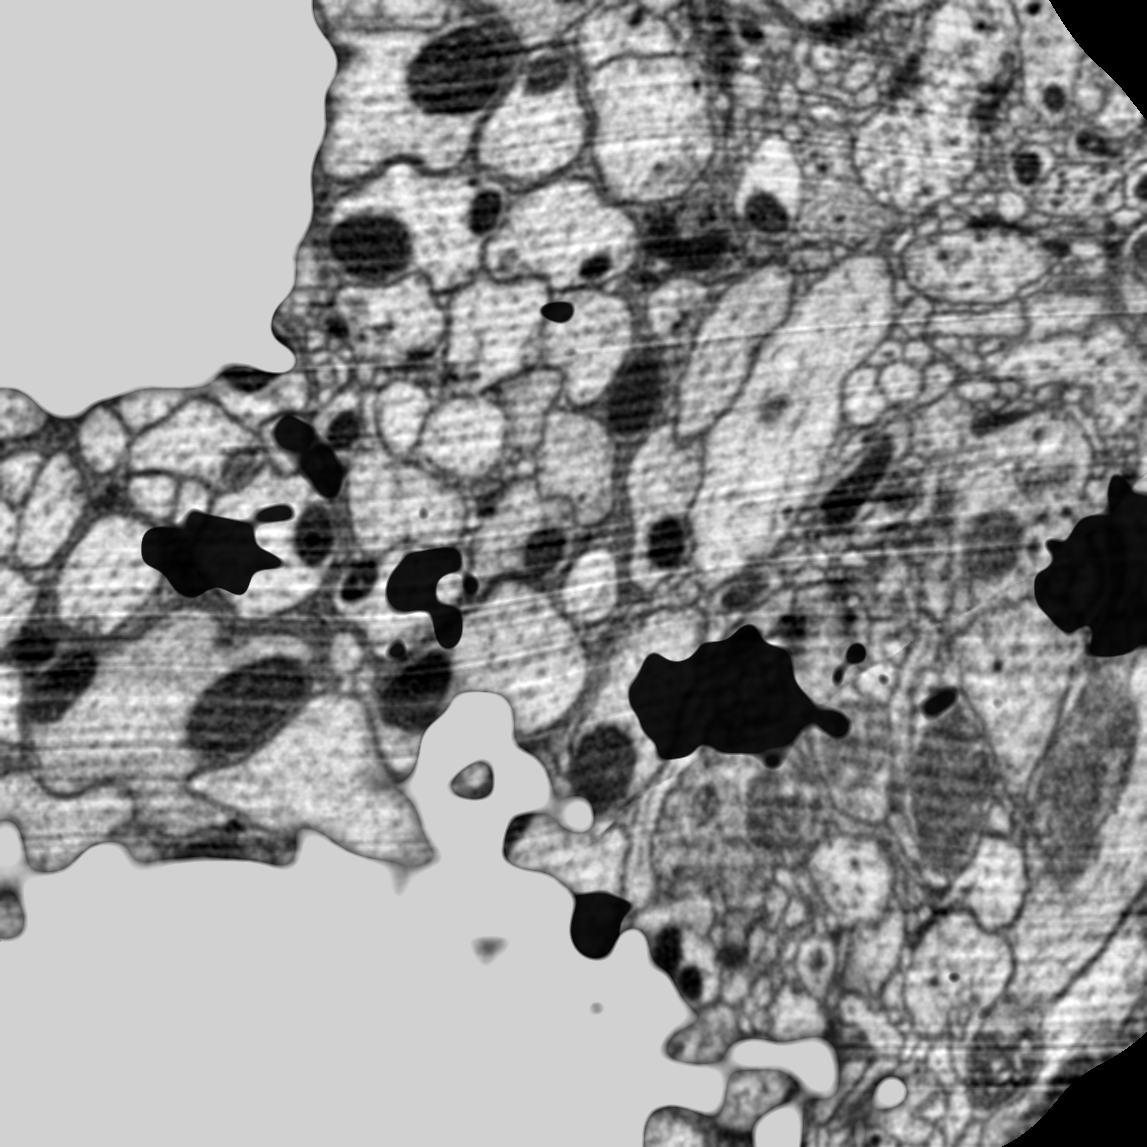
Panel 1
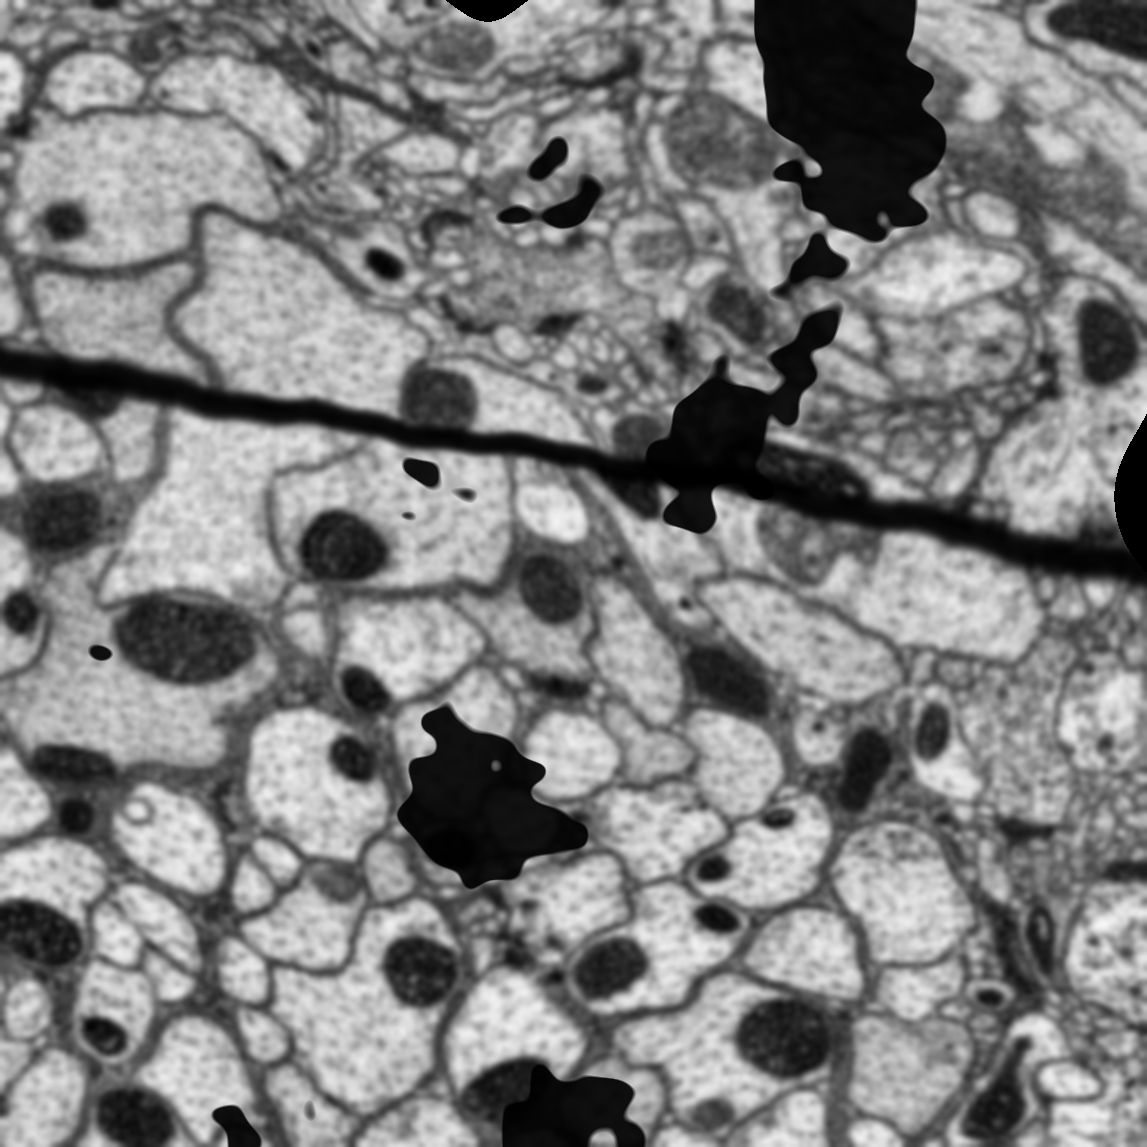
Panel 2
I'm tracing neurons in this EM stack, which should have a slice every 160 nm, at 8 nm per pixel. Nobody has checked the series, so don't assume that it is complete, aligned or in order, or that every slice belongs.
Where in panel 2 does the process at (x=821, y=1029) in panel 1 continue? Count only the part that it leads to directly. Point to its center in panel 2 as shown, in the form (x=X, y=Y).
(x=417, y=154)

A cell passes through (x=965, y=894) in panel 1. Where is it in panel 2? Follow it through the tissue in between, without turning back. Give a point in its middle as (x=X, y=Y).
(x=741, y=70)

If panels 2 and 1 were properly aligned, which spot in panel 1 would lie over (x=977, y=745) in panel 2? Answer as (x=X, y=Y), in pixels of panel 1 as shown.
(x=798, y=193)

